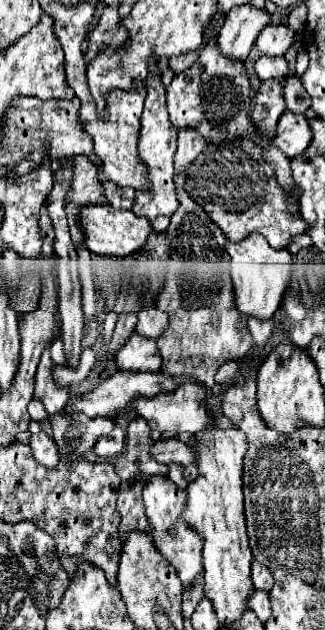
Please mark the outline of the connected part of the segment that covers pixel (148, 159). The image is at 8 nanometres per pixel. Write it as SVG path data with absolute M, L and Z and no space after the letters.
M152 56L150 60L150 72L146 78L146 88L148 88L148 96L146 96L146 104L144 104L144 112L140 118L140 136L138 136L138 156L142 160L142 164L148 168L148 180L150 180L150 190L148 192L136 192L136 200L134 200L134 212L138 216L144 216L148 220L156 218L156 216L172 216L174 210L178 208L178 200L176 200L176 186L174 186L174 154L176 154L176 138L178 138L178 128L174 128L168 120L168 112L166 112L166 88L160 80L160 72L158 72L158 62L156 56Z

